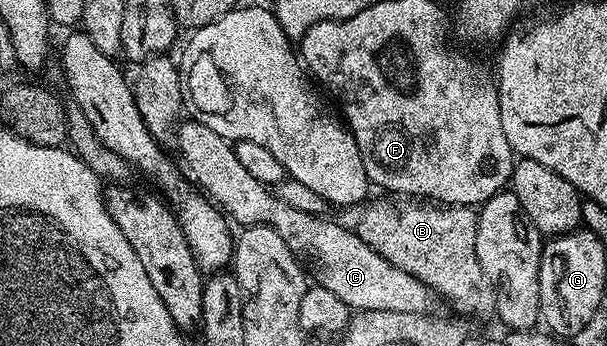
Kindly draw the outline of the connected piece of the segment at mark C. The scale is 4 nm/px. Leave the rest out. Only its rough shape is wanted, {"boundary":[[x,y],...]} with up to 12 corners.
{"boundary":[[185,119],[187,175],[229,221],[268,224],[352,310],[420,318],[432,289],[351,227],[279,200]]}

